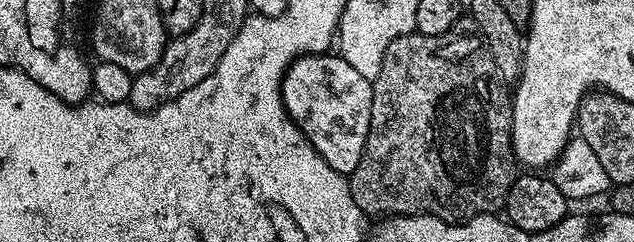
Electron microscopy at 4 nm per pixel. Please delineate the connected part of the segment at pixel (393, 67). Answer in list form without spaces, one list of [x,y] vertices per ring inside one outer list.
[[[453,28],[438,36],[425,34],[403,34],[386,48],[386,56],[380,65],[378,76],[372,82],[372,107],[370,108],[370,128],[366,136],[366,144],[362,152],[362,160],[358,160],[358,168],[348,178],[348,187],[365,215],[380,214],[429,214],[449,224],[463,224],[479,214],[496,214],[505,209],[508,193],[518,176],[516,155],[512,153],[512,104],[509,95],[504,95],[505,83],[494,68],[494,60],[490,56],[488,46],[479,33],[471,29]]]

